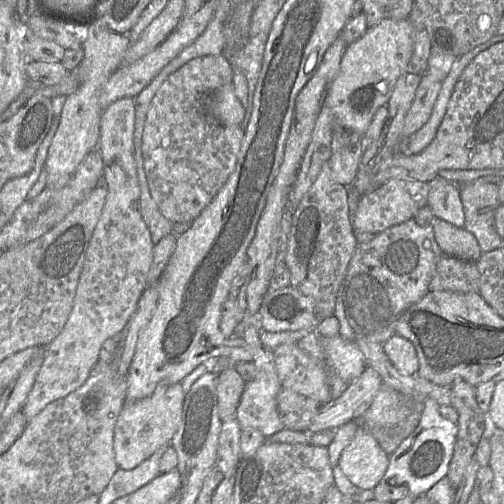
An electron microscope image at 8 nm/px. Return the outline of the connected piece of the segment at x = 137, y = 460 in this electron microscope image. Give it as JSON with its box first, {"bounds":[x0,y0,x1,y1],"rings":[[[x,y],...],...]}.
{"bounds":[114,382,186,470],"rings":[[[161,382],[147,398],[126,402],[114,428],[114,452],[118,468],[132,470],[158,449],[170,445],[181,421],[186,394],[180,383]]]}

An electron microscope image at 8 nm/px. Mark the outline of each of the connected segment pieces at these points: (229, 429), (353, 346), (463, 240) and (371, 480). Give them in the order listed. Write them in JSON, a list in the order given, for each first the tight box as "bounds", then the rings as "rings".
[{"bounds":[216,417,241,478],"rings":[[[234,417],[224,420],[219,435],[216,466],[223,477],[235,478],[236,470],[241,461],[240,437],[241,427]]]},{"bounds":[321,335,368,385],"rings":[[[341,335],[333,337],[321,337],[321,343],[325,353],[325,364],[332,369],[348,385],[362,375],[368,367],[367,360],[360,350],[355,339],[348,340]]]},{"bounds":[434,218,483,262],"rings":[[[435,218],[434,237],[443,254],[465,261],[477,262],[483,254],[475,236],[466,229]]]},{"bounds":[338,426,390,490],"rings":[[[360,426],[353,440],[343,450],[338,466],[347,479],[357,488],[373,490],[387,470],[389,457],[390,456],[383,451],[378,442],[373,438],[371,433]]]}]

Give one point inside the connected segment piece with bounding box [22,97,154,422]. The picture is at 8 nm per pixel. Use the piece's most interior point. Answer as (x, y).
(113, 278)

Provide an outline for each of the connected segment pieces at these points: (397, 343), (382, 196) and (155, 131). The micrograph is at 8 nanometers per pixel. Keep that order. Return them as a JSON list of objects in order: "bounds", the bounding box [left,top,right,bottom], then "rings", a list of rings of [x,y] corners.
[{"bounds":[383,334,418,376],"rings":[[[394,334],[383,344],[383,348],[396,370],[403,375],[417,376],[418,356],[412,342]]]},{"bounds":[352,179,428,234],"rings":[[[392,179],[365,193],[359,199],[352,225],[356,233],[378,234],[392,226],[414,218],[419,209],[428,205],[428,182],[418,180]]]},{"bounds":[142,54,245,223],"rings":[[[223,54],[197,57],[169,75],[151,102],[142,138],[144,170],[152,198],[161,214],[172,223],[192,223],[235,170],[245,129],[241,125],[220,123],[206,107],[207,97],[218,88],[232,83],[233,76],[234,68]]]}]

